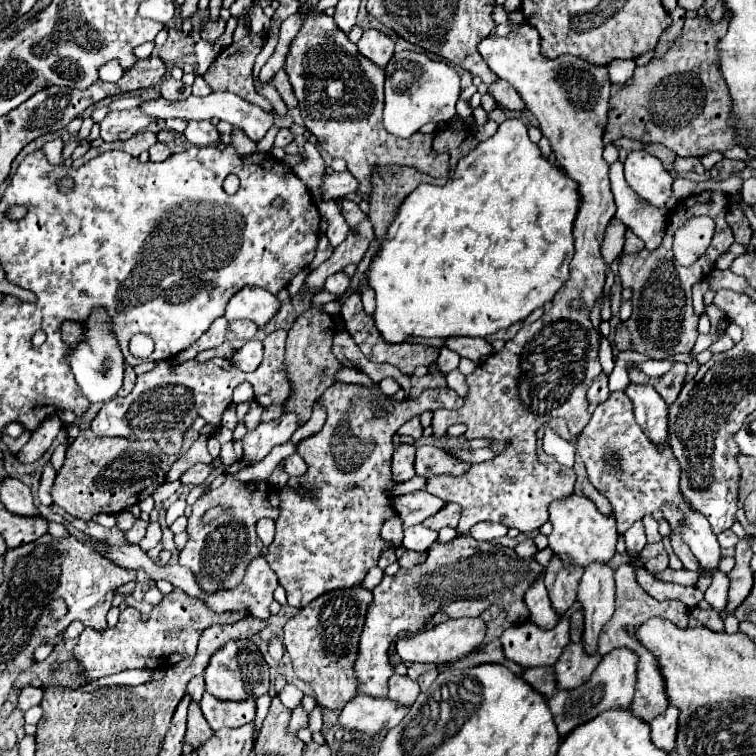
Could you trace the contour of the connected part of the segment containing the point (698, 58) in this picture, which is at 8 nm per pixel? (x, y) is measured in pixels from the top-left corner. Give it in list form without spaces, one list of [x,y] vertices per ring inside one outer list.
[[[706,17],[684,19],[682,35],[670,49],[646,67],[636,67],[632,81],[610,97],[604,145],[628,137],[662,143],[678,157],[702,157],[710,151],[734,147],[736,135],[728,127],[732,119],[732,99],[720,75],[716,53],[716,43],[726,35],[726,29],[726,17],[720,23],[708,23]]]

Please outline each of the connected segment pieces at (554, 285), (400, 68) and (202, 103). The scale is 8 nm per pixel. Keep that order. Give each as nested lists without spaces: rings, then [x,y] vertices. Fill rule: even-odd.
[[[506,119],[494,137],[482,141],[474,151],[470,151],[466,157],[462,157],[456,165],[454,179],[450,179],[446,185],[418,185],[406,199],[404,205],[400,207],[396,219],[388,227],[386,239],[382,243],[380,253],[376,259],[370,263],[366,271],[366,283],[368,287],[374,289],[376,293],[376,309],[374,309],[374,321],[380,337],[384,341],[394,343],[406,343],[410,337],[486,337],[496,333],[498,329],[506,329],[516,321],[526,319],[534,309],[544,307],[556,291],[564,285],[568,279],[568,265],[572,261],[574,253],[574,239],[572,239],[572,225],[578,213],[580,205],[580,195],[576,189],[576,183],[568,177],[558,167],[552,167],[548,159],[540,155],[540,149],[536,143],[528,139],[528,129],[520,119]]]
[[[402,51],[386,65],[383,126],[396,137],[410,137],[426,123],[450,121],[456,117],[456,101],[460,97],[460,77],[446,63],[436,63],[426,55]],[[430,61],[430,65],[428,65]],[[394,81],[410,81],[404,91],[394,89]]]
[[[210,93],[206,97],[186,97],[184,101],[166,101],[166,99],[156,99],[156,101],[146,101],[140,105],[140,111],[156,117],[156,119],[170,119],[170,117],[180,117],[180,119],[196,119],[196,121],[212,121],[212,119],[220,119],[220,121],[228,121],[230,125],[242,129],[252,141],[260,141],[266,131],[274,125],[274,111],[264,111],[258,105],[252,105],[244,99],[240,99],[238,95],[232,93]]]

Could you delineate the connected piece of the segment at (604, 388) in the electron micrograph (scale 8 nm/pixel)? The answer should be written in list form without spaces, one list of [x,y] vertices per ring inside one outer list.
[[[600,373],[592,381],[592,385],[588,389],[588,401],[590,403],[602,403],[602,401],[608,399],[608,395],[610,395],[610,391],[608,391],[608,377],[604,373]]]

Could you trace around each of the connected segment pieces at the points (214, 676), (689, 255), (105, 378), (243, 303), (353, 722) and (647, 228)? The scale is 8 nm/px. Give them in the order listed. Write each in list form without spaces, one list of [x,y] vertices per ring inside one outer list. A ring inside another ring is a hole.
[[[248,639],[230,641],[228,645],[224,645],[224,649],[216,651],[210,659],[210,665],[204,671],[204,679],[206,679],[206,691],[222,701],[244,701],[248,697],[258,699],[260,695],[268,693],[270,685],[268,665],[258,647]]]
[[[692,217],[674,233],[674,257],[680,265],[692,265],[704,255],[714,235],[714,221],[710,217]],[[702,219],[702,223],[696,223]]]
[[[104,309],[94,311],[94,315],[84,323],[86,329],[86,341],[72,349],[68,363],[72,367],[72,373],[76,377],[76,383],[80,385],[82,393],[88,397],[90,403],[106,403],[112,397],[116,397],[118,389],[122,387],[122,375],[124,375],[124,357],[118,349],[116,339],[110,333],[110,321]]]
[[[244,287],[238,291],[228,307],[226,307],[226,319],[236,321],[236,319],[250,319],[258,327],[264,327],[280,309],[280,301],[276,295],[260,289],[260,287]]]
[[[358,695],[350,699],[340,711],[340,727],[356,729],[368,735],[388,731],[404,719],[410,707],[404,707],[392,699],[376,699]]]
[[[616,161],[610,165],[608,171],[614,201],[616,201],[616,219],[622,221],[626,227],[630,227],[652,251],[656,245],[662,243],[664,229],[666,229],[666,209],[654,207],[652,203],[646,203],[642,197],[638,197],[632,187],[624,179],[622,163]]]

